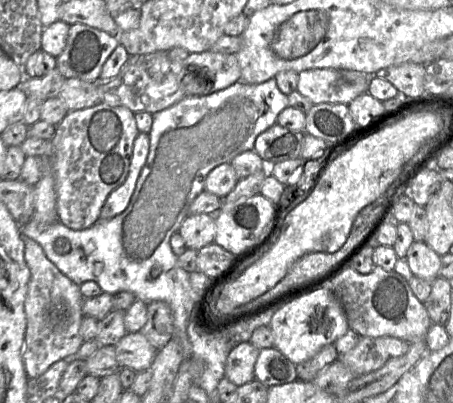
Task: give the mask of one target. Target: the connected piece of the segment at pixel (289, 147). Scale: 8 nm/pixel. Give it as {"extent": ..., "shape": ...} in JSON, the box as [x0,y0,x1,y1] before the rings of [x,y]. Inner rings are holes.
{"extent":[254,124,304,165],"shape":[[[278,124],[257,136],[254,149],[268,165],[300,157],[304,132],[291,131]]]}

